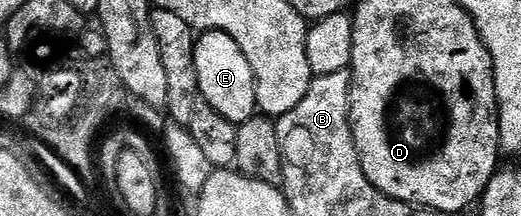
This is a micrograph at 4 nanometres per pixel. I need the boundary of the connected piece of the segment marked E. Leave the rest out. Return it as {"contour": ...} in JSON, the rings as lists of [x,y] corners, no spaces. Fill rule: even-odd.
{"contour":[[[206,31],[198,38],[195,45],[195,73],[199,73],[202,100],[209,103],[215,113],[227,117],[227,121],[240,125],[258,114],[257,86],[251,65],[247,65],[243,49],[239,49],[239,45],[235,45],[227,33]]]}

